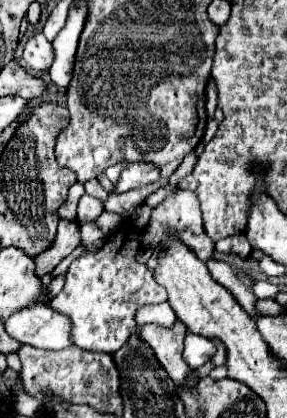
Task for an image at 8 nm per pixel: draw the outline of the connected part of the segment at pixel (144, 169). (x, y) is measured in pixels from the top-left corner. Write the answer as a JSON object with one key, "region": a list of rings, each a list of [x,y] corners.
{"region":[[[127,164],[119,174],[119,180],[113,184],[113,192],[129,192],[143,184],[155,182],[159,178],[159,168],[153,164]]]}

